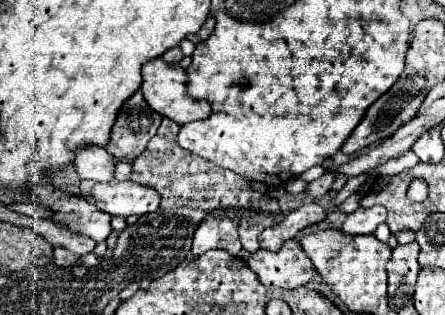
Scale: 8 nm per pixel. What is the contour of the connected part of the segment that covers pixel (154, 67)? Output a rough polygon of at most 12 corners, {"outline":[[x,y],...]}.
{"outline":[[161,58],[143,66],[147,104],[187,124],[211,114],[185,90],[185,70]]}

